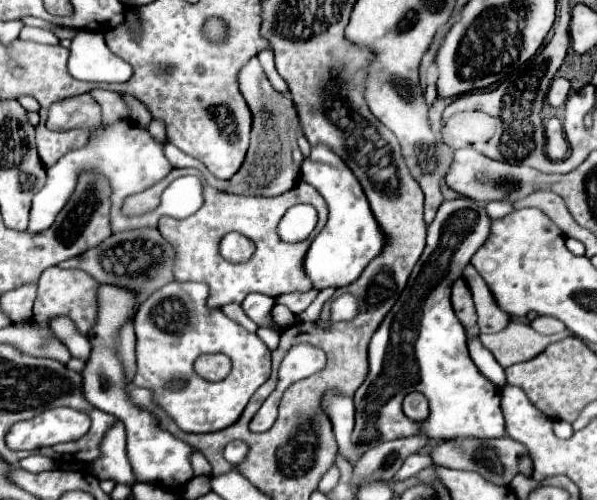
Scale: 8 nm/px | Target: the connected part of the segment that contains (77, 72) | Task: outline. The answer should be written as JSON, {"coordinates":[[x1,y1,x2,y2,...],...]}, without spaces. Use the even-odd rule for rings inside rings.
{"coordinates":[[80,31,74,37,68,71,74,79,92,83,124,83,132,77,132,67,108,49,102,33,94,31]]}

